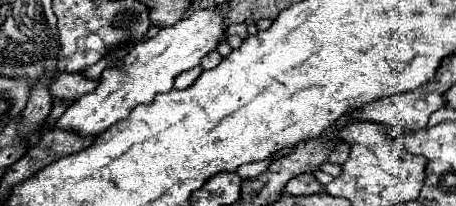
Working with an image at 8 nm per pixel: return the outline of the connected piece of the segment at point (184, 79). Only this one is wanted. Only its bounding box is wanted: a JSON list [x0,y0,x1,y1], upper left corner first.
[173,67,199,89]

